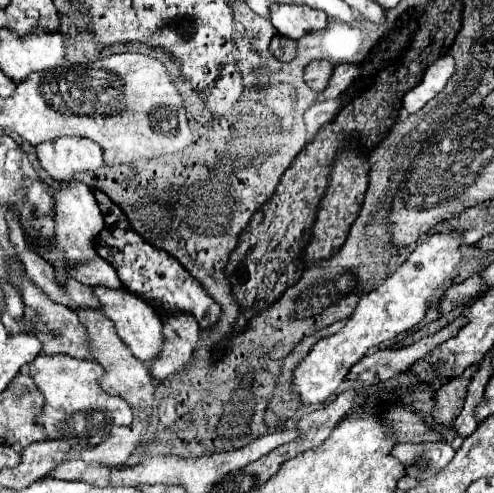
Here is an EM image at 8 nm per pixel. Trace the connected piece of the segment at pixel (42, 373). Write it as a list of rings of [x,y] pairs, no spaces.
[[[40,354],[30,364],[32,378],[42,390],[46,404],[40,422],[52,440],[74,440],[74,444],[98,444],[112,426],[132,424],[132,410],[120,396],[110,396],[100,388],[104,368],[92,360],[76,360],[64,354]]]

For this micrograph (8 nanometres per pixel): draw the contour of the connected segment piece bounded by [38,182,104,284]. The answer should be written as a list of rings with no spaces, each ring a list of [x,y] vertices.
[[[70,182],[68,186],[58,190],[54,194],[54,198],[56,198],[56,242],[58,242],[58,246],[52,250],[40,248],[38,252],[42,258],[46,258],[54,266],[56,278],[62,284],[66,278],[72,278],[74,268],[98,258],[94,240],[104,230],[104,216],[98,208],[98,202],[96,202],[92,190],[82,182]]]

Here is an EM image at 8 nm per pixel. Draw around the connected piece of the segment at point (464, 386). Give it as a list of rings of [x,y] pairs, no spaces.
[[[470,366],[462,376],[452,378],[452,382],[446,382],[440,390],[438,390],[438,404],[434,408],[434,420],[442,426],[450,426],[456,416],[460,414],[462,406],[464,406],[464,398],[468,392],[468,384],[472,380],[472,376],[476,374],[478,366]]]

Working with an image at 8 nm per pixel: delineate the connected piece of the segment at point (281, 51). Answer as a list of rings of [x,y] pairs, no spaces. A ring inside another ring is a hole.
[[[276,34],[270,42],[270,52],[276,60],[288,62],[288,60],[296,58],[296,42],[290,38],[284,38],[282,34]]]

